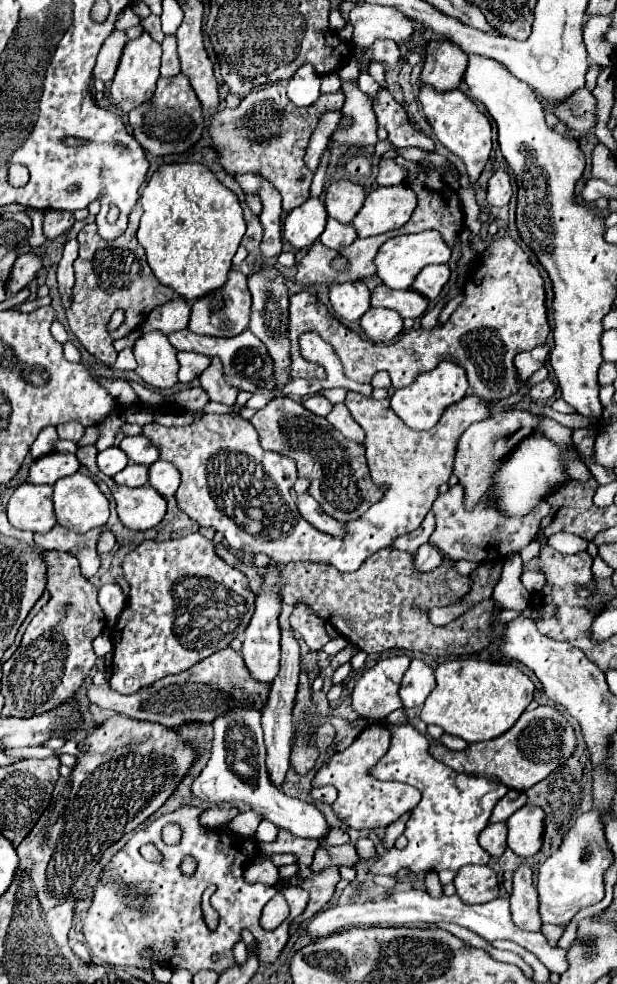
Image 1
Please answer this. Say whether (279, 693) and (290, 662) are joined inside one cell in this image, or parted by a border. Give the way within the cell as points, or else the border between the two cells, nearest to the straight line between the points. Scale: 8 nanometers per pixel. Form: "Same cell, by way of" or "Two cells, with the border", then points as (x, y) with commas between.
Same cell, by way of (288, 679)

